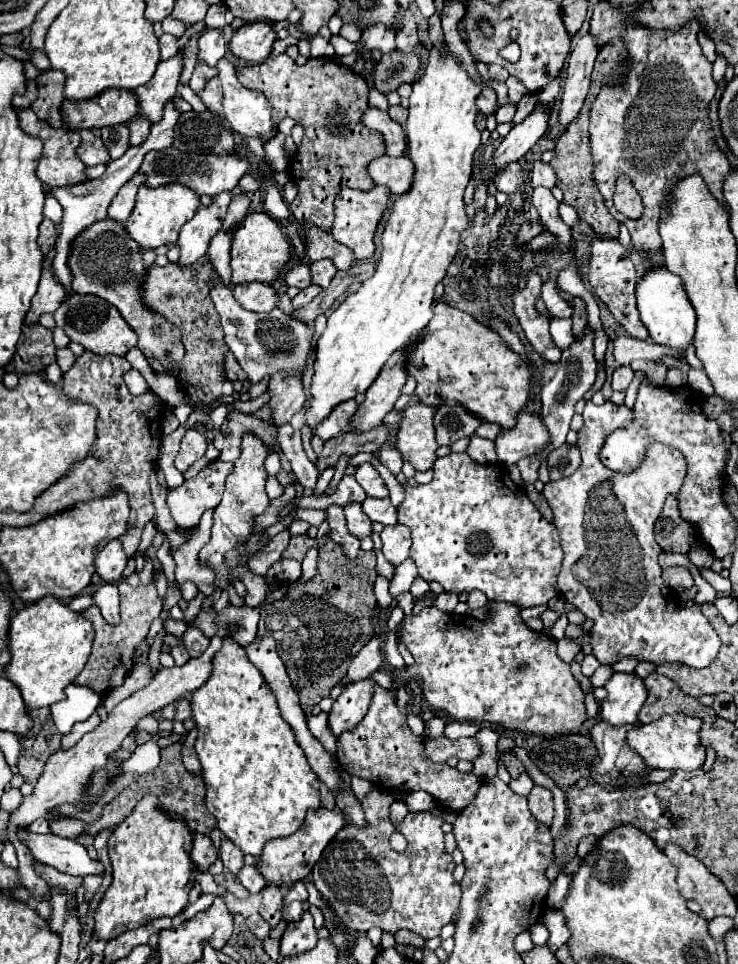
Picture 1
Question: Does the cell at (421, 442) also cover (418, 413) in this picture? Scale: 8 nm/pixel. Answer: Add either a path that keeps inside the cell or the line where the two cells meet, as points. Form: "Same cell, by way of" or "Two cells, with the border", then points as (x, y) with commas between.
Same cell, by way of (427, 428)

